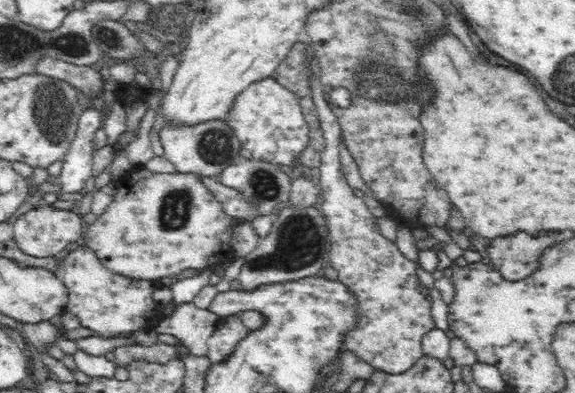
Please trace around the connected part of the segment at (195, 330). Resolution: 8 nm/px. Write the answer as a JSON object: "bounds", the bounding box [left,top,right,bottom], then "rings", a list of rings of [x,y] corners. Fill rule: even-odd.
{"bounds":[155,302,222,356],"rings":[[[193,302],[177,305],[176,313],[157,325],[155,333],[177,337],[193,356],[208,356],[207,341],[222,319],[215,313],[199,309]]]}

